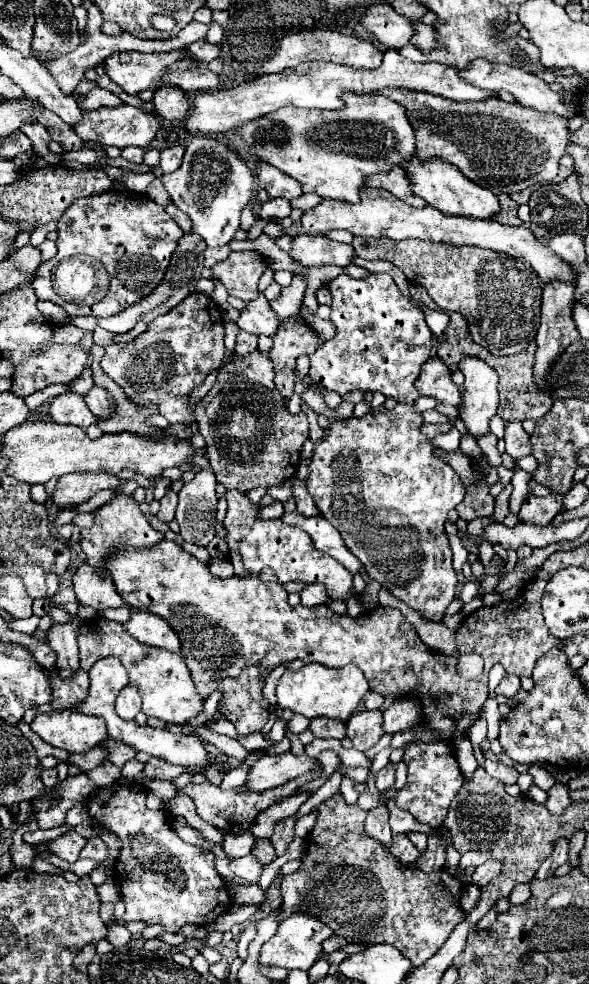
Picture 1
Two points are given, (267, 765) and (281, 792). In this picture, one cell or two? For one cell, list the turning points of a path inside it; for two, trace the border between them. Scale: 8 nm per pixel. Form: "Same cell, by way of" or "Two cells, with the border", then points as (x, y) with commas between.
Two cells, with the border (245, 785), (251, 791), (261, 792), (262, 790), (286, 785), (289, 781), (309, 773), (315, 773), (315, 771), (319, 771), (322, 767)

